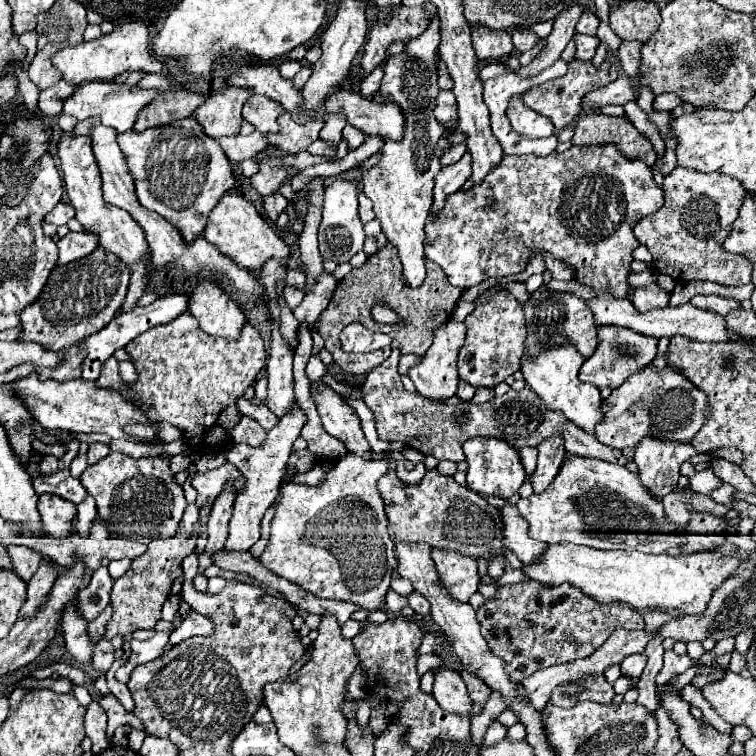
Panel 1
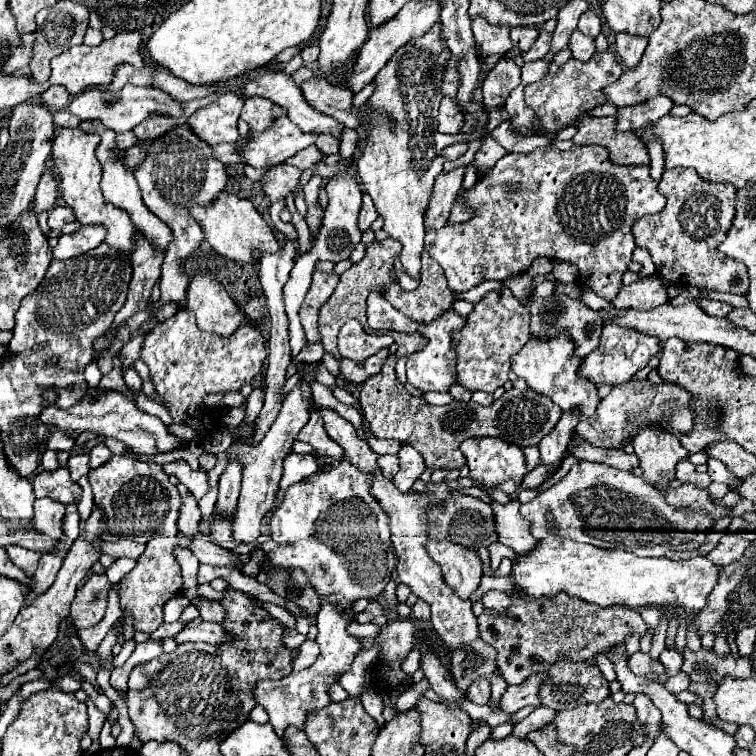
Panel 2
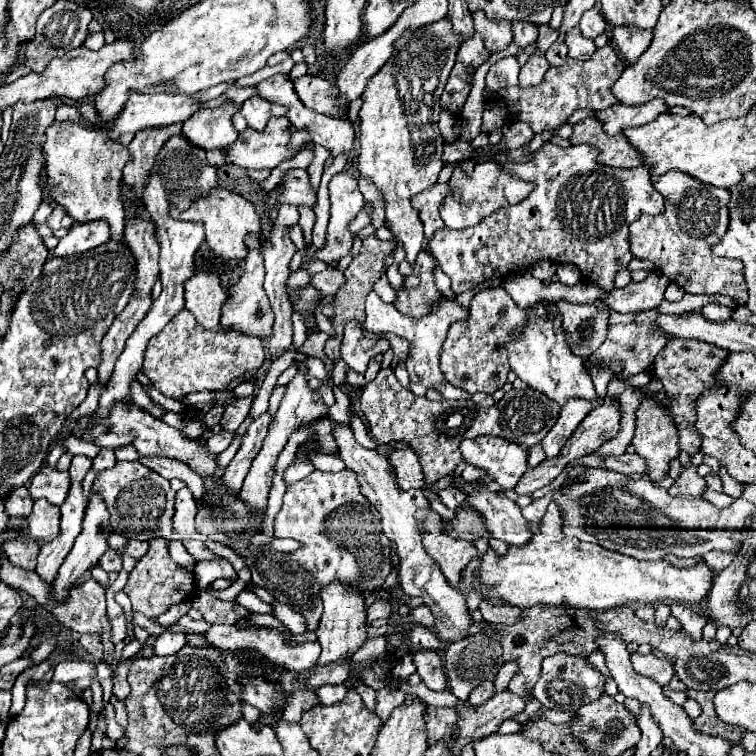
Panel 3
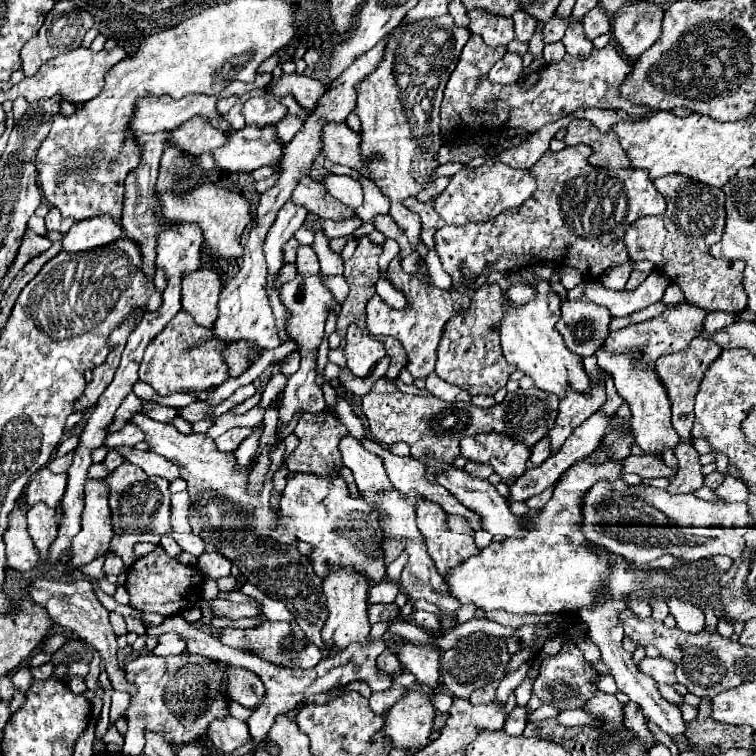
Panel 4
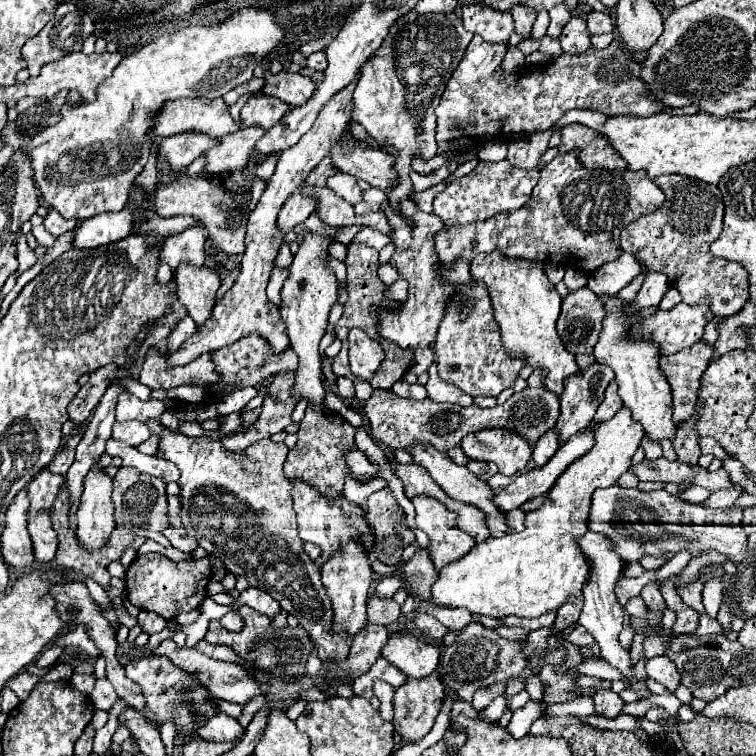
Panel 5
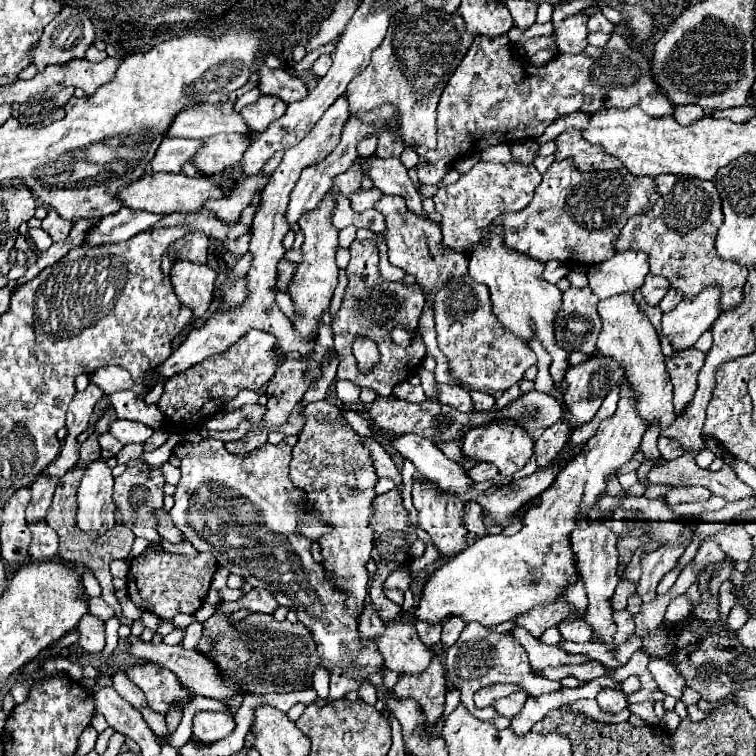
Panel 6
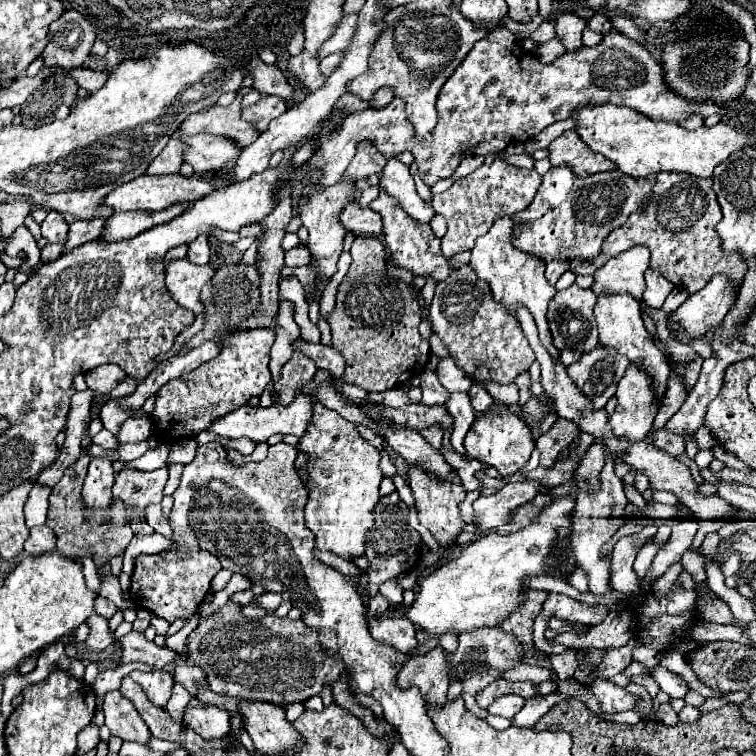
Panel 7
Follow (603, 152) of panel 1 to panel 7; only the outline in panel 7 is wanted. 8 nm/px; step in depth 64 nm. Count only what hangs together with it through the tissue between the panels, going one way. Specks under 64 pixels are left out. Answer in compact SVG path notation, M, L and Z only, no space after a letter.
M560 164L550 168L542 176L542 184L536 192L532 204L512 216L514 222L514 248L528 252L532 256L550 260L592 260L600 256L600 248L608 232L614 232L628 220L632 212L642 212L646 204L652 200L652 186L656 176L632 178L624 176L620 170L600 172L586 178L580 178L568 168L568 164Z

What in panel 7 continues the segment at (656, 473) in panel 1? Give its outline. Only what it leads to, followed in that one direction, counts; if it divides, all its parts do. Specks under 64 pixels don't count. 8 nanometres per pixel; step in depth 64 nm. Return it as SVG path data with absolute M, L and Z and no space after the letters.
M614 294L614 296L598 296L598 302L594 306L594 316L598 320L598 332L600 332L600 344L606 348L614 348L620 352L620 356L626 356L632 364L640 366L642 372L652 380L656 406L662 404L662 398L668 390L668 376L670 376L670 362L662 354L662 350L656 346L654 336L646 330L642 308L634 296L628 294Z

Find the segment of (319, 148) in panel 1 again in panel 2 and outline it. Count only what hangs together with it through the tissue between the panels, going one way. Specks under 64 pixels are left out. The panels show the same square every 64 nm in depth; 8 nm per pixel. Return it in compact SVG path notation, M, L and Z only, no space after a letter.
M312 144L312 146L304 148L300 154L292 156L292 160L286 160L286 162L292 164L292 166L298 166L300 170L306 170L306 168L310 168L312 164L316 164L318 160L324 160L324 158L326 158L326 154L320 152L320 150Z

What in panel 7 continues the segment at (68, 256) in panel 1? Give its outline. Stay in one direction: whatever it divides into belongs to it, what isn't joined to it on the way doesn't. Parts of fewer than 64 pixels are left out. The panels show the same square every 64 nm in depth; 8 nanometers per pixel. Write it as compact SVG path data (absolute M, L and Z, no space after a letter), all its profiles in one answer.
M176 204L176 206L170 206L168 210L162 210L162 212L144 212L144 210L114 212L110 218L106 218L100 240L110 240L110 242L128 240L148 228L154 228L158 224L164 224L164 222L180 216L186 208L188 208L186 204Z

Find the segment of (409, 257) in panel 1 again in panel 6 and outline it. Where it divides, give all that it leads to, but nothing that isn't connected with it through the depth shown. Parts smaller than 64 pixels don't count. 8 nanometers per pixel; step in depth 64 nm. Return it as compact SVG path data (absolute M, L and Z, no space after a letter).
M416 2L408 8L404 8L402 12L396 12L396 16L392 16L392 20L390 20L384 42L372 52L370 64L348 84L346 98L348 98L350 114L358 114L360 110L374 110L382 104L394 104L398 110L398 118L396 118L396 126L388 126L388 130L392 130L392 134L396 138L400 138L406 148L416 148L416 146L424 146L428 150L436 148L438 98L440 98L446 82L454 74L454 68L460 64L460 60L468 52L472 40L474 40L474 36L466 30L464 20L458 12L446 14L442 10L430 10L422 2Z

